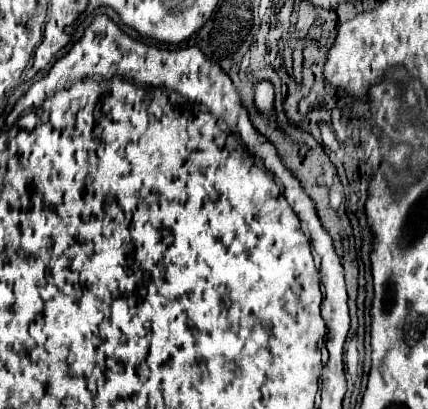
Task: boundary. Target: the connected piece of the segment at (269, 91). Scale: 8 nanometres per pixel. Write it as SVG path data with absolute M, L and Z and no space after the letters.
M259 81L255 91L255 105L265 117L273 115L273 85L269 81Z

